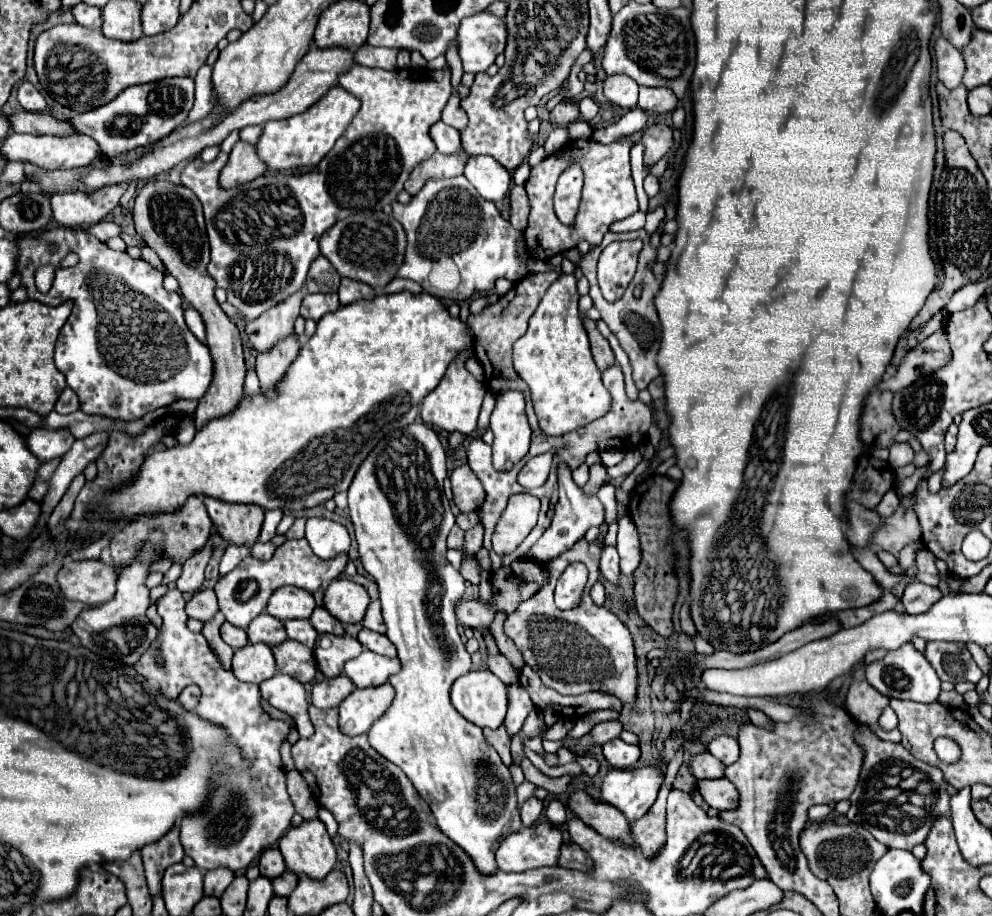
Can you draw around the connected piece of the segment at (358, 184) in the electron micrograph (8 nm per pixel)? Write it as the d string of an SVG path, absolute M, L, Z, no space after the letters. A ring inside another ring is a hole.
M356 64L348 72L344 72L344 76L340 76L338 84L350 94L358 96L362 100L362 106L350 122L350 126L346 128L344 136L340 136L332 152L328 152L328 156L324 156L324 160L314 170L300 176L268 172L252 182L226 190L220 186L218 176L220 170L226 166L228 156L220 152L218 158L208 164L196 156L180 174L180 184L190 188L204 206L206 232L212 254L208 274L216 280L220 288L228 292L228 302L242 310L246 320L258 318L262 312L270 310L274 304L282 302L284 298L302 288L302 284L306 282L308 268L318 256L318 238L330 226L334 226L342 218L348 218L356 210L382 210L386 204L392 204L398 192L404 188L404 182L408 180L416 164L420 164L436 152L429 130L432 124L440 120L440 112L452 96L448 66L436 72L424 70L424 76L416 76L416 72L406 68L380 70ZM284 256L286 260L290 260L292 270L284 270Z

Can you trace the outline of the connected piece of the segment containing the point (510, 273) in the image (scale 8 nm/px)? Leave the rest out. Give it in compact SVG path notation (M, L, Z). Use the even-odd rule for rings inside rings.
M456 176L448 180L426 180L424 188L416 196L412 196L408 204L394 202L392 208L392 216L404 226L408 238L404 264L398 268L396 278L410 278L438 298L462 302L472 298L476 292L490 292L496 278L508 278L510 282L518 282L530 272L526 260L520 260L518 256L516 240L520 238L520 232L514 230L512 224L500 216L494 202L484 200L476 192L466 176ZM440 256L450 256L460 268L462 282L454 290L454 294L444 294L428 284L428 272L432 268L432 262Z

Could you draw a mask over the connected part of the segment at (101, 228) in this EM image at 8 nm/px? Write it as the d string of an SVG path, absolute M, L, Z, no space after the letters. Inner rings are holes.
M101 221L91 226L87 232L98 238L101 242L104 242L109 238L120 236L122 230L115 222Z

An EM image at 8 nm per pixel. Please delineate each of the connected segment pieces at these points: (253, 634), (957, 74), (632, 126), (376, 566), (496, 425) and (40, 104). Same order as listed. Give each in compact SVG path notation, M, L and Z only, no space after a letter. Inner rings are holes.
M266 612L260 614L250 626L248 626L248 640L250 642L264 642L268 646L282 644L288 636L284 630L284 622L276 620L274 616L268 616Z
M936 40L934 42L934 54L936 54L936 70L938 80L946 88L956 88L962 82L964 76L964 58L958 48L954 48L948 40Z
M632 108L616 124L610 124L610 126L604 126L604 128L596 128L592 132L592 138L602 142L602 144L610 144L610 142L620 140L624 136L636 136L646 128L648 118L650 118L648 112L644 112L640 108Z
M414 422L380 440L358 468L348 488L348 508L356 530L360 560L364 570L378 584L382 616L388 628L386 636L398 648L398 658L402 662L402 670L388 678L396 692L392 706L380 716L380 720L376 720L376 724L372 724L368 730L368 742L380 752L380 756L402 768L416 792L430 806L440 832L464 848L464 852L472 856L476 870L482 876L488 876L490 872L498 872L494 852L500 840L518 832L522 820L516 806L516 786L512 784L508 768L502 764L498 752L484 740L482 728L460 716L450 702L454 680L470 672L472 662L458 634L454 614L454 606L462 598L466 586L462 574L446 560L446 536L454 526L454 516L444 494L444 478L446 454L438 436L422 422Z
M518 390L500 392L490 416L490 428L494 432L494 468L510 470L520 462L530 448L532 430L526 418L526 398Z
M22 82L22 86L18 88L18 102L28 112L44 112L46 110L44 96L30 82Z

